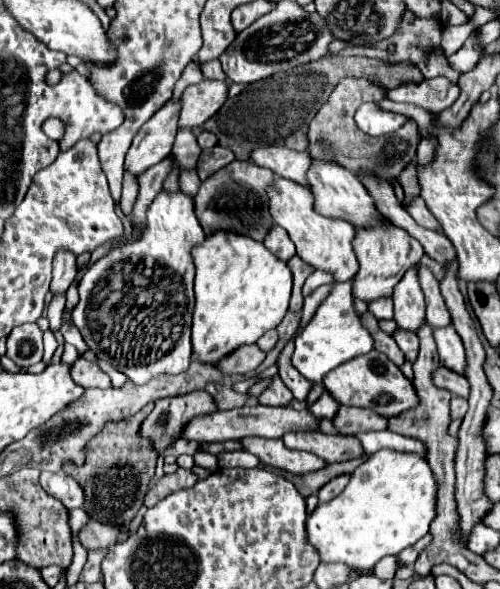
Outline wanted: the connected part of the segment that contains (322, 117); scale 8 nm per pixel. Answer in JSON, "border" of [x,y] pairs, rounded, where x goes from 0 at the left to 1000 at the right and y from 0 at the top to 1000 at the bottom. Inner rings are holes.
{"border":[[[686,132],[662,156],[658,170],[638,183],[634,197],[618,211],[618,251],[622,251],[618,261],[626,268],[666,272],[702,292],[734,289],[774,306],[794,302],[798,292],[830,268],[834,244],[838,244],[834,207],[826,200],[814,200],[814,211],[806,211],[794,224],[746,234],[746,231],[730,231],[726,224],[718,224],[718,214],[710,211],[710,200],[706,200],[718,177],[742,173],[742,170],[770,170],[774,156],[778,156],[774,149],[766,149],[762,143],[750,143],[746,136]]]}

